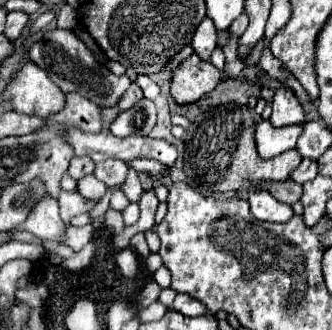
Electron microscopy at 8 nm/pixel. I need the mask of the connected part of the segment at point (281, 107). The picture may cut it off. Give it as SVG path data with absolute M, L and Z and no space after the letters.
M280 82L280 84L282 84L282 86L276 88L276 92L274 92L270 122L272 122L274 126L302 124L302 122L304 122L302 104L298 102L294 90L292 90L286 82Z

